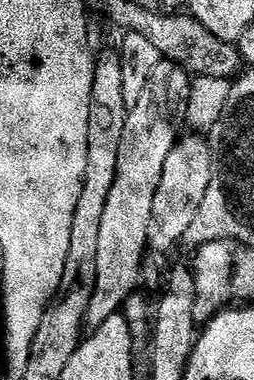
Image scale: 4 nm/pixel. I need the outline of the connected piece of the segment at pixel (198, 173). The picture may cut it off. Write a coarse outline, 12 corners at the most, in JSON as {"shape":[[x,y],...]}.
{"shape":[[188,133],[166,157],[148,242],[184,243],[210,189],[212,149]]}

